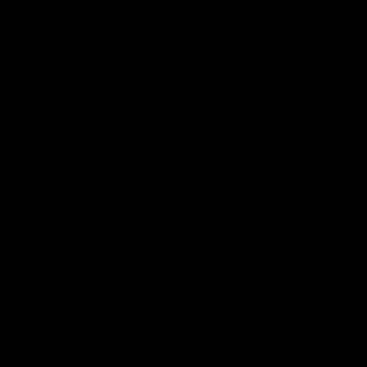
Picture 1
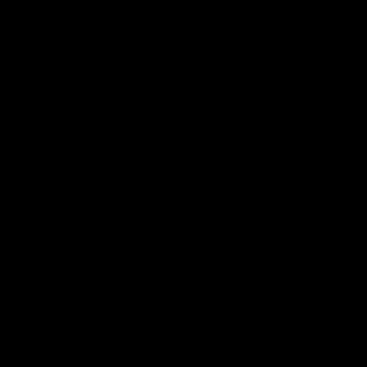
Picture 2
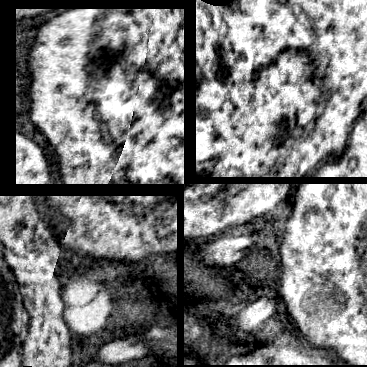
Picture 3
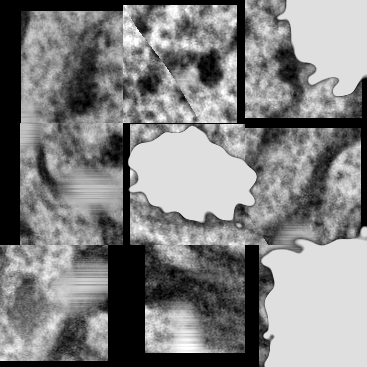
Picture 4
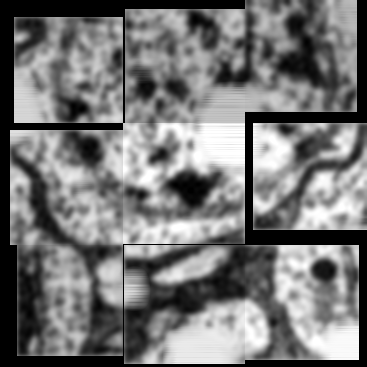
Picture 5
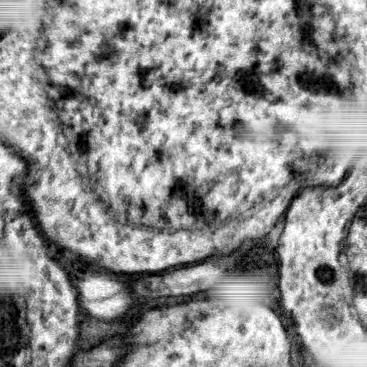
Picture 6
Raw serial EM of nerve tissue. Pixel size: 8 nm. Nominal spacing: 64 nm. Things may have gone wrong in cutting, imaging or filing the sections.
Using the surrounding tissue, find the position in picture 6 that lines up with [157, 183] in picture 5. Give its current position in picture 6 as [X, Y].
[155, 191]

